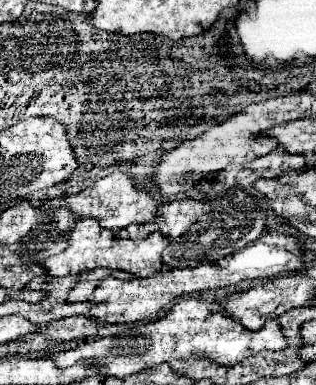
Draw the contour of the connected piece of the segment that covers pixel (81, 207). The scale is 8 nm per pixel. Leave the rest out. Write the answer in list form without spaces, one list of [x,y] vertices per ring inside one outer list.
[[[120,171],[98,179],[92,187],[82,189],[76,195],[64,197],[64,203],[78,219],[86,219],[86,217],[98,219],[102,223],[102,227],[106,227],[110,231],[120,231],[132,223],[152,221],[156,217],[156,209],[158,209],[156,201],[152,199],[152,193],[148,189],[136,189],[132,179]]]

